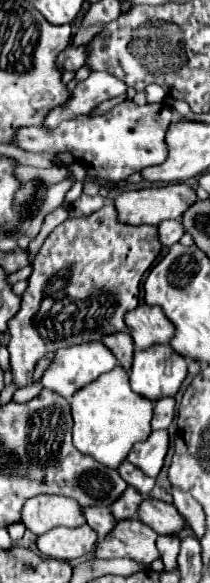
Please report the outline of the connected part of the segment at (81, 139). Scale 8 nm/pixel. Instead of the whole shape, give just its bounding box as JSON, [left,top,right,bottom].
[18,100,172,182]

